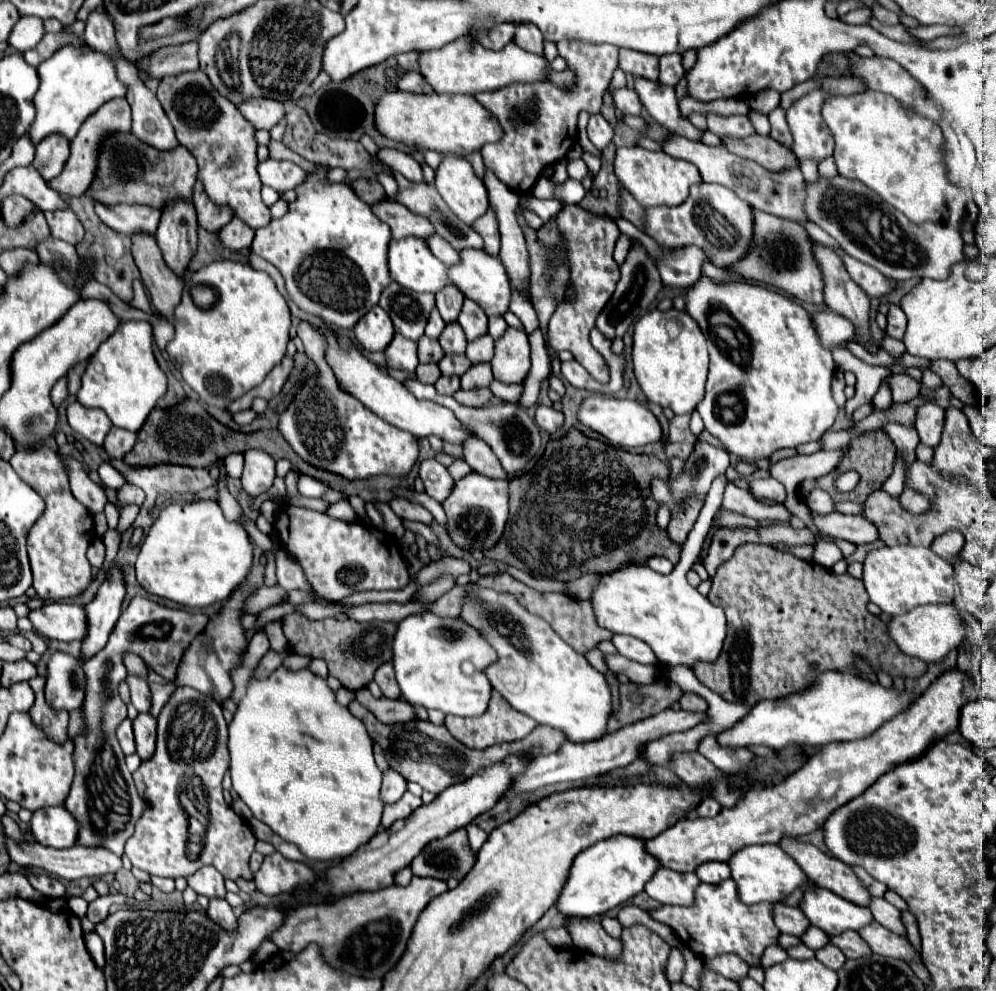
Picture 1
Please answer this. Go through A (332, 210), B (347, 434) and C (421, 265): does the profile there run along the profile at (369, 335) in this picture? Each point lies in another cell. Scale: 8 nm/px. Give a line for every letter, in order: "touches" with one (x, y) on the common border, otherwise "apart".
A: touches (364, 314)
B: apart
C: apart

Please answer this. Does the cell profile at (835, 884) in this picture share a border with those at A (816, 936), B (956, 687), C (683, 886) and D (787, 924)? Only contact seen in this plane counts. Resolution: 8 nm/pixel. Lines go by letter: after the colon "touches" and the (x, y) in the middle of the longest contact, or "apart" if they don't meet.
A: apart
B: touches (790, 835)
C: apart
D: apart

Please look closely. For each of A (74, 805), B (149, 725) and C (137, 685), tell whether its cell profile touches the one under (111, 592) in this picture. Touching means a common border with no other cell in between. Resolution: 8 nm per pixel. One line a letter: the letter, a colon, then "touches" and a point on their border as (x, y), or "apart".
A: touches (107, 639)
B: apart
C: apart

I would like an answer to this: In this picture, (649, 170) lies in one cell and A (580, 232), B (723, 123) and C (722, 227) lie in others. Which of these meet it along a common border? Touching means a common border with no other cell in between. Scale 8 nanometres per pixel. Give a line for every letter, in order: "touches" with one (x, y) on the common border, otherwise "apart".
A: apart
B: apart
C: touches (678, 204)

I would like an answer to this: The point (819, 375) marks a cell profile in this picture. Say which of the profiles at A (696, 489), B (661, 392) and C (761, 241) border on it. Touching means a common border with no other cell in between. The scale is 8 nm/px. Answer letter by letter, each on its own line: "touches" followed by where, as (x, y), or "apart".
A: touches (725, 448)
B: touches (708, 355)
C: touches (774, 288)

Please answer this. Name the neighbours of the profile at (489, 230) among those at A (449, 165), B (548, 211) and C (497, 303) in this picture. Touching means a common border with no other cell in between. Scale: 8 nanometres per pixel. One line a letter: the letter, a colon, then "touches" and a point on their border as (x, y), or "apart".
A: touches (478, 218)
B: apart
C: touches (489, 254)

